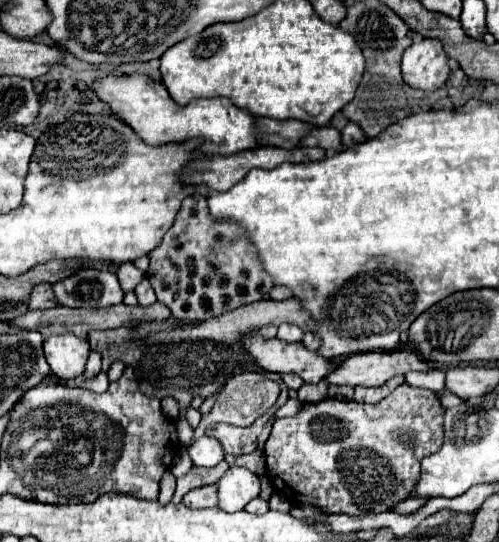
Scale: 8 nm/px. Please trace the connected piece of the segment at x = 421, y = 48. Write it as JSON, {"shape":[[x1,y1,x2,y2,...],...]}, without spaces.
{"shape":[[424,38,406,48,402,58,404,82,418,90,438,90,448,80,448,56,440,40]]}

